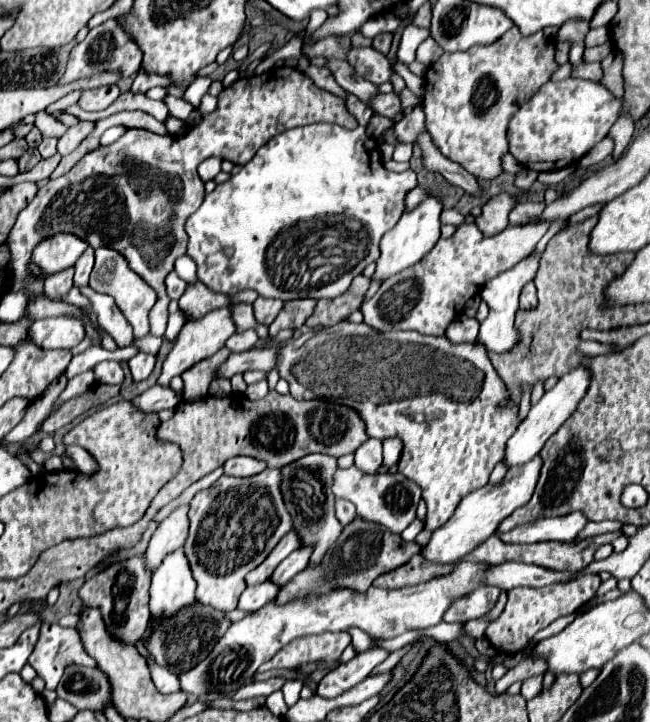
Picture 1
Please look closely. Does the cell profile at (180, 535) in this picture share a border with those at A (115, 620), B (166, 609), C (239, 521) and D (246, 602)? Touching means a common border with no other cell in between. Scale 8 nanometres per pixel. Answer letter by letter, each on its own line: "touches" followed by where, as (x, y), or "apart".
A: touches (146, 564)
B: touches (167, 555)
C: touches (189, 525)
D: apart

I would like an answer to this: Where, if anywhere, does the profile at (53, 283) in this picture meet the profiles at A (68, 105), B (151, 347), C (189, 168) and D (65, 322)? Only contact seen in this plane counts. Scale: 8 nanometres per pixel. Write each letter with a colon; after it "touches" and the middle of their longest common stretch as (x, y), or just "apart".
A: apart
B: apart
C: touches (44, 292)
D: apart

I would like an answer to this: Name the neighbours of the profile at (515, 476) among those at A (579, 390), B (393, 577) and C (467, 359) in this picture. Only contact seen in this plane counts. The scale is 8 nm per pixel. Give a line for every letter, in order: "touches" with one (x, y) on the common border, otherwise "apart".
A: touches (526, 462)
B: touches (435, 562)
C: touches (458, 504)

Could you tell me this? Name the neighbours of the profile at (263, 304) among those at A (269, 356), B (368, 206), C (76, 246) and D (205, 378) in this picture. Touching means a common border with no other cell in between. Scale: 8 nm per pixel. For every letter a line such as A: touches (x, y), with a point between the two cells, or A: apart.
A: apart
B: touches (272, 298)
C: apart
D: apart

